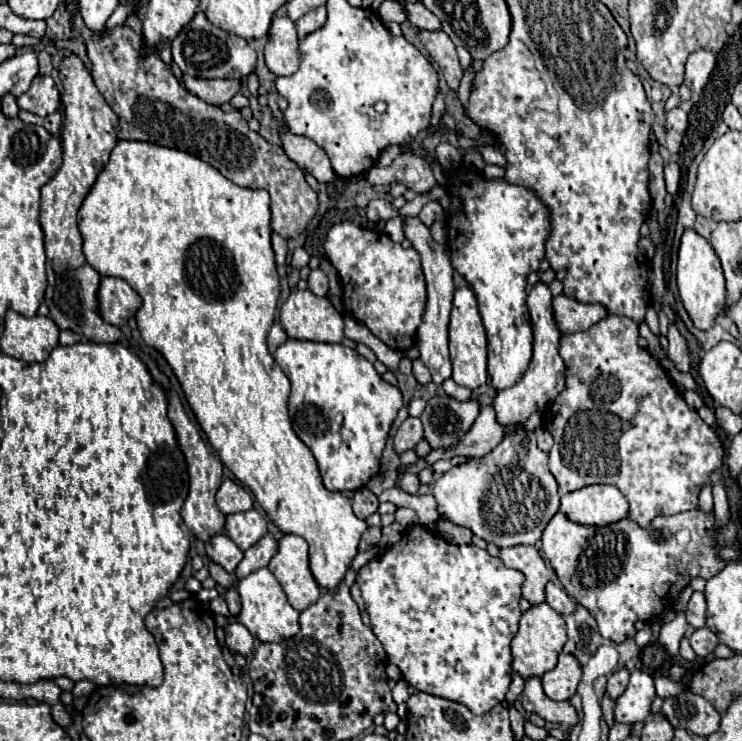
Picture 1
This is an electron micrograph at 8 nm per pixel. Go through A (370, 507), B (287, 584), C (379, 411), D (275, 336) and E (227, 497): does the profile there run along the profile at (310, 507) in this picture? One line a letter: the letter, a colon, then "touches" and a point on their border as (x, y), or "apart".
A: touches (353, 511)
B: touches (308, 557)
C: touches (297, 435)
D: touches (267, 337)
E: touches (248, 490)

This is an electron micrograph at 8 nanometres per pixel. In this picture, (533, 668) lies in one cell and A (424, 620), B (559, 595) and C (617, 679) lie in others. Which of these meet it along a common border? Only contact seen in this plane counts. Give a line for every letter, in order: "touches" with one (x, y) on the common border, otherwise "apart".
A: touches (512, 640)
B: touches (553, 608)
C: apart

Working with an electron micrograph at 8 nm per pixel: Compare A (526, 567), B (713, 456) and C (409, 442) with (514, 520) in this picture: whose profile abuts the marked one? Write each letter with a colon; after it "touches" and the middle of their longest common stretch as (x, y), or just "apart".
A: touches (519, 544)
B: touches (553, 475)
C: apart

